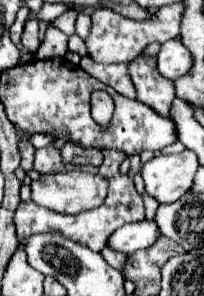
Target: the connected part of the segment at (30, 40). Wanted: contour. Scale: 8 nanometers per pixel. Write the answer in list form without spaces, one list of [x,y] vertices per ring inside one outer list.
[[[27,20],[25,24],[25,30],[23,30],[23,36],[21,36],[21,44],[27,52],[35,54],[37,48],[39,48],[39,38],[37,38],[37,20]]]

